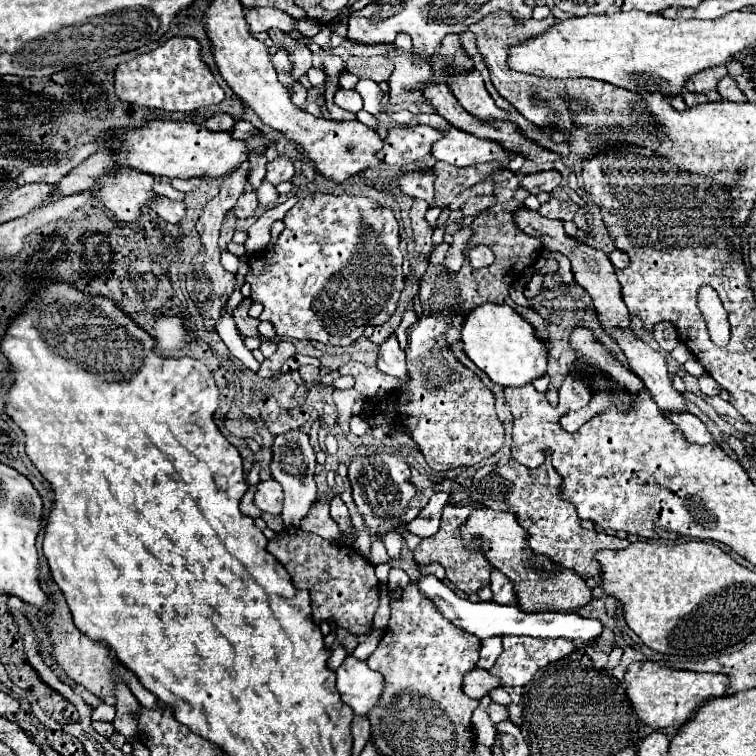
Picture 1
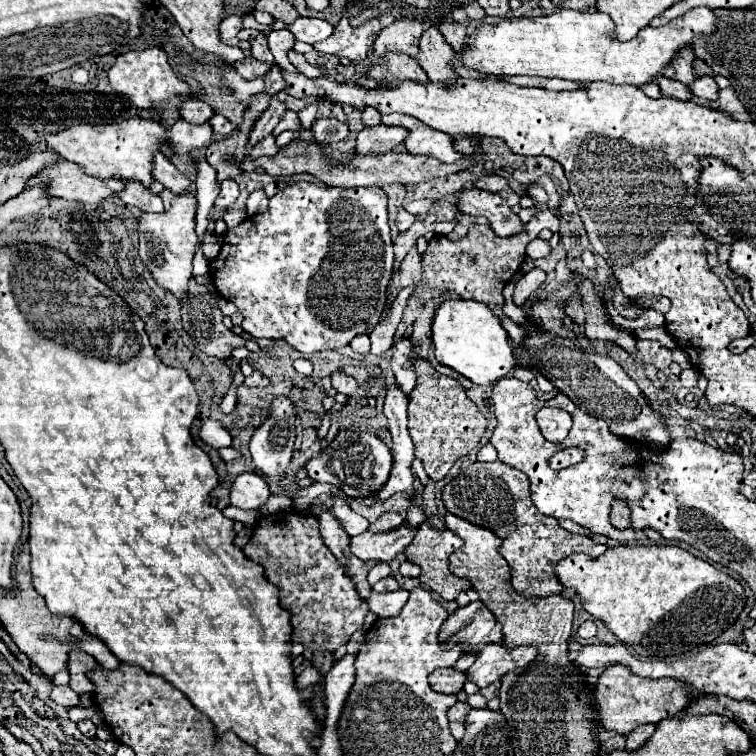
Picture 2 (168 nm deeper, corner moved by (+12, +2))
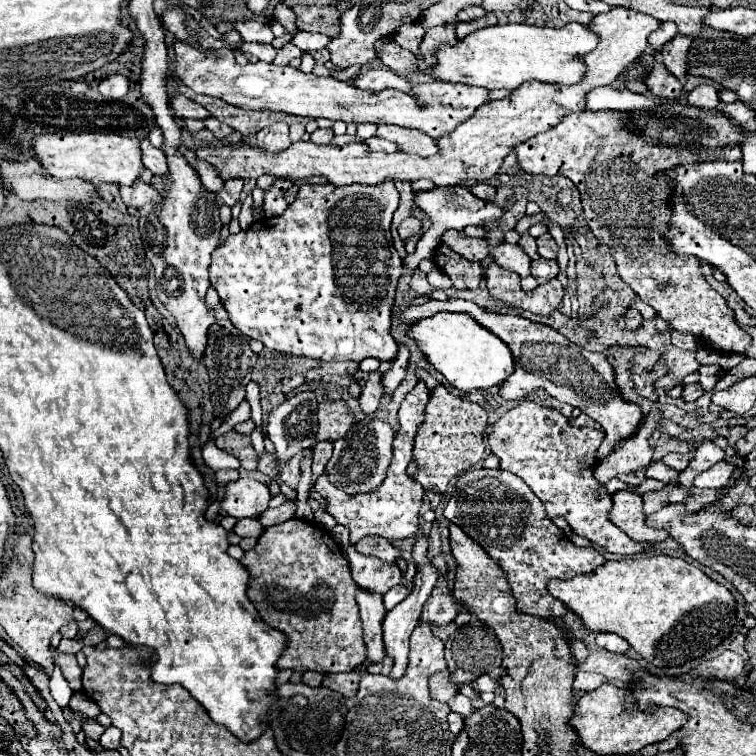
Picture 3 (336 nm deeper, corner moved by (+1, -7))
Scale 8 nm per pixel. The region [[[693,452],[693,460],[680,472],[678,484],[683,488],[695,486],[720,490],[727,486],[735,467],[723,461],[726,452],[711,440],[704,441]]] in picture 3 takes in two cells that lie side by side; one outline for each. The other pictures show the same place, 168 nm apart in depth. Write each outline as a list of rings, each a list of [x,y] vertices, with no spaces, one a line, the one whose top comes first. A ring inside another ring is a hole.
[[[704,441],[697,447],[694,452],[694,457],[684,471],[679,474],[678,484],[683,488],[693,486],[695,477],[703,471],[713,467],[713,465],[724,460],[726,452],[717,447],[713,441]]]
[[[721,461],[713,465],[713,467],[699,473],[693,481],[693,486],[721,490],[723,486],[727,486],[734,471],[735,467],[732,466],[732,463]]]

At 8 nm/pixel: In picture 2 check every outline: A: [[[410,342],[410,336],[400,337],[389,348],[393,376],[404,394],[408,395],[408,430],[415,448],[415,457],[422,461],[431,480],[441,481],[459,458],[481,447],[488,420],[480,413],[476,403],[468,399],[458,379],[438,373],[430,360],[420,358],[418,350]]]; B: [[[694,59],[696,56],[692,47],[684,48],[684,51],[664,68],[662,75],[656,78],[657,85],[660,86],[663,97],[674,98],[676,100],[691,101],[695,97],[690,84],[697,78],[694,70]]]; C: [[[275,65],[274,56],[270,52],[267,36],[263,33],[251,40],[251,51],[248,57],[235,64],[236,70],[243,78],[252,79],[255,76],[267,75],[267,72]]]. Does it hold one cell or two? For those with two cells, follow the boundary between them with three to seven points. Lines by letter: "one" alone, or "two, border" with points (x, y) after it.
A: two, border (412, 347), (411, 368), (415, 380), (409, 395)
B: two, border (662, 75), (675, 80), (688, 85)
C: two, border (249, 55), (261, 61), (272, 65)

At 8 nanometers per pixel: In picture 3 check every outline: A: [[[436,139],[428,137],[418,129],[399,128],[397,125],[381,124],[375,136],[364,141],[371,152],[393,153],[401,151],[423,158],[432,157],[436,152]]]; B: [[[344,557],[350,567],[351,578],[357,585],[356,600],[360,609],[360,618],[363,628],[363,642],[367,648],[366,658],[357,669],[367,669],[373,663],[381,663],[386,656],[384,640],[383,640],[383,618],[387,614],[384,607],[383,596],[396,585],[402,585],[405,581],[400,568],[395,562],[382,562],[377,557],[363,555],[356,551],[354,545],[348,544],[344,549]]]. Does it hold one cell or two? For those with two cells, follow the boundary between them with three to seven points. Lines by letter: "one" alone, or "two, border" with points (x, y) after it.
A: two, border (375, 136), (391, 140), (397, 145), (398, 149)
B: two, border (357, 588), (359, 587), (382, 596)

